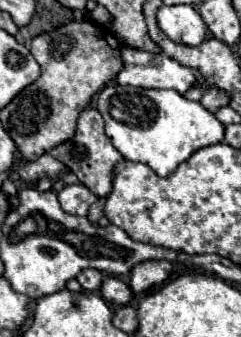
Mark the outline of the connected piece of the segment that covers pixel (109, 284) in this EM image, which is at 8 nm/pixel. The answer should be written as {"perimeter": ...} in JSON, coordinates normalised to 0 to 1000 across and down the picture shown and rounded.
{"perimeter":[[[432,822],[415,846],[415,869],[448,899],[473,899],[473,905],[523,905],[548,887],[539,852],[481,822]]]}

